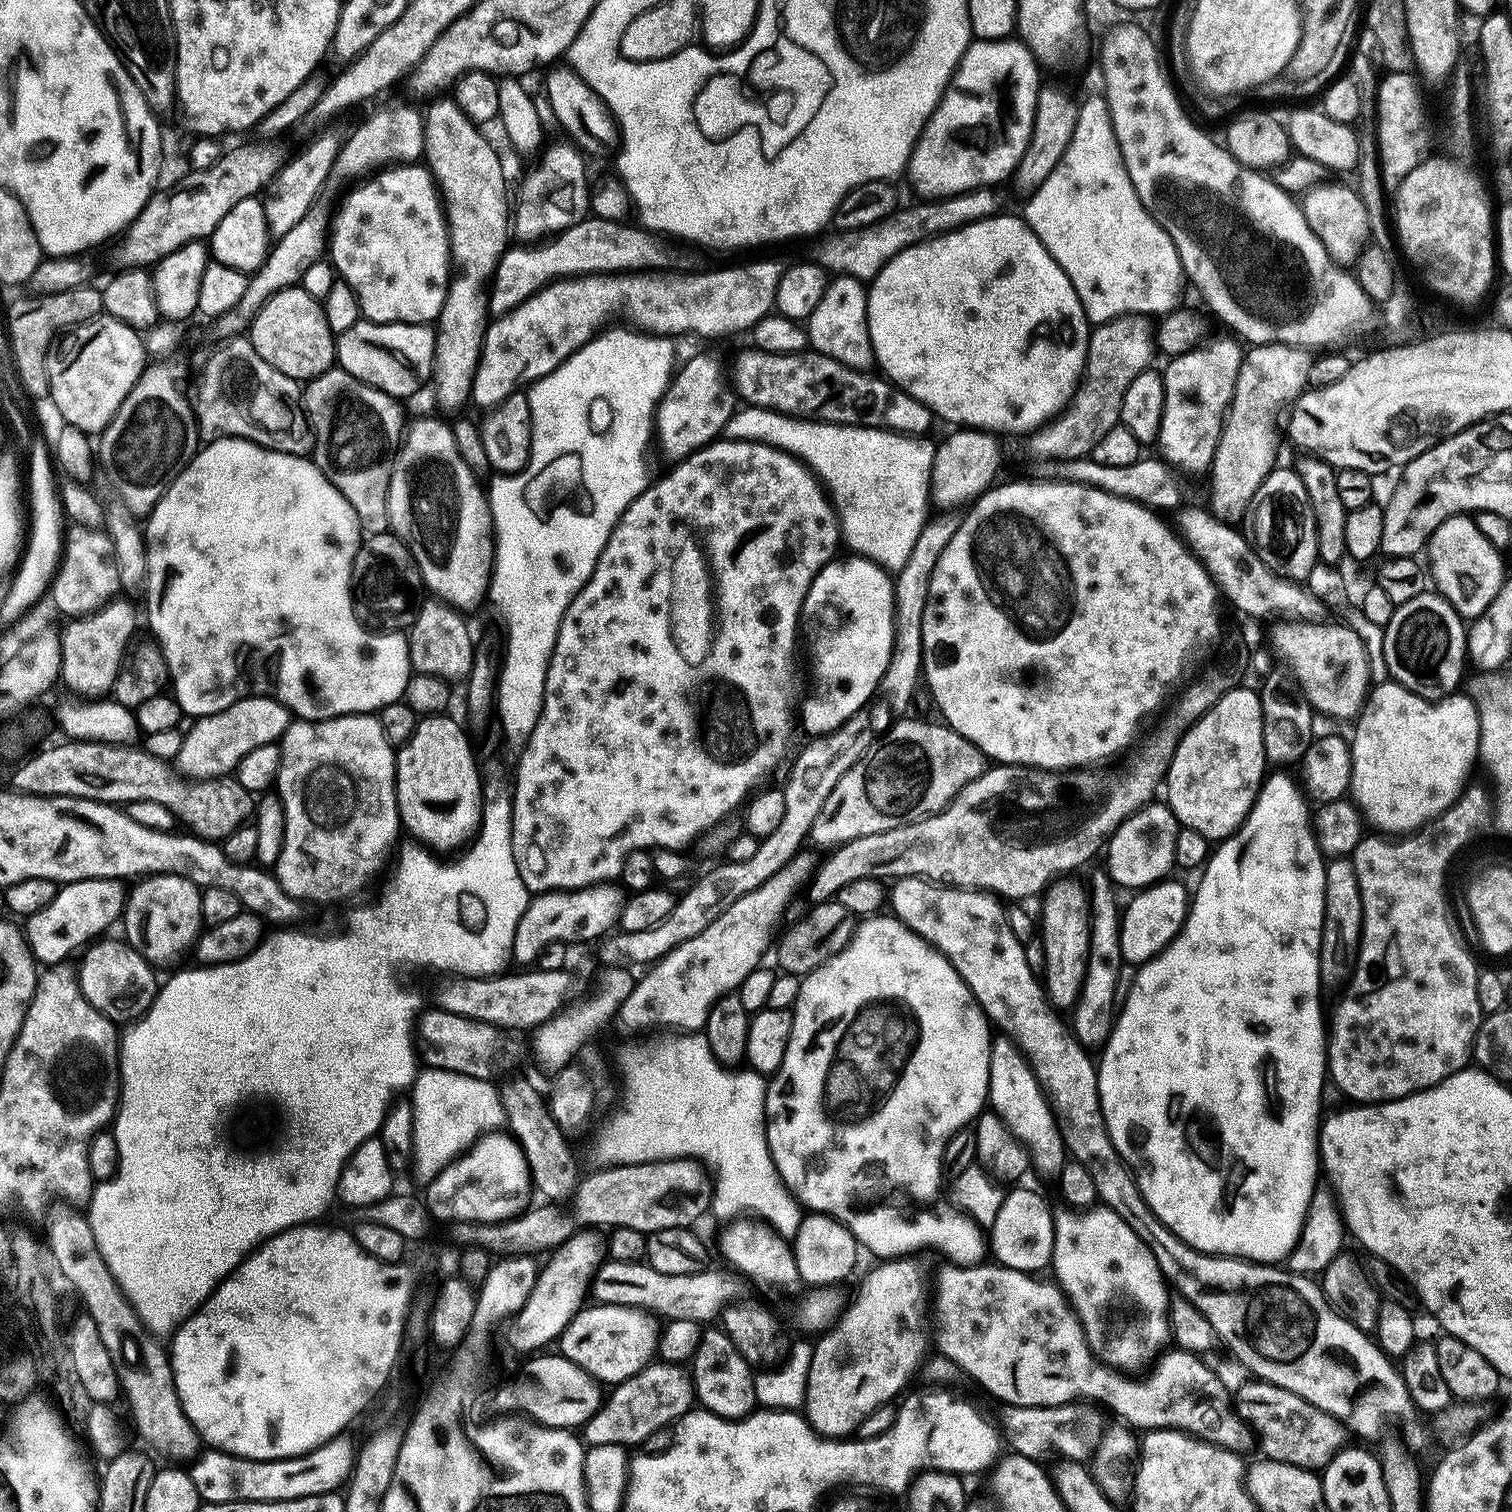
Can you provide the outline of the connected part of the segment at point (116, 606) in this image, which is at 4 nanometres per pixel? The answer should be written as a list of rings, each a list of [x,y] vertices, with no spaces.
[[[113,599],[103,608],[97,608],[95,612],[89,612],[86,616],[69,619],[68,625],[60,632],[60,675],[63,683],[68,683],[69,688],[74,691],[71,693],[79,697],[100,698],[111,693],[118,678],[118,670],[133,643],[132,635],[136,632],[136,608],[120,599]]]

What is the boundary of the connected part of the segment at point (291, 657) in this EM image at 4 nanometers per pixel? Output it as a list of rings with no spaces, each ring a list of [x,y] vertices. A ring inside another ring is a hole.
[[[217,438],[205,443],[197,451],[196,458],[184,467],[180,477],[164,491],[164,497],[152,509],[146,523],[148,523],[148,529],[145,527],[142,533],[148,550],[148,575],[146,577],[146,589],[148,588],[148,624],[152,627],[153,634],[156,635],[154,637],[155,643],[158,645],[161,654],[164,655],[164,666],[168,671],[171,695],[175,696],[179,702],[180,711],[185,717],[192,716],[191,718],[199,718],[212,716],[226,710],[240,699],[246,699],[248,696],[269,696],[270,699],[283,703],[293,717],[302,720],[333,720],[336,716],[355,716],[367,713],[369,710],[379,710],[403,697],[404,689],[408,687],[408,677],[413,675],[414,672],[412,659],[408,657],[407,639],[393,638],[391,635],[381,634],[376,630],[367,632],[360,625],[360,620],[356,617],[356,608],[352,605],[352,567],[356,564],[356,555],[359,554],[360,548],[362,552],[360,519],[354,510],[354,506],[350,506],[348,499],[328,481],[326,474],[322,474],[322,470],[318,470],[318,466],[311,459],[302,456],[291,456],[285,452],[270,452],[266,448],[259,448],[257,444],[251,444],[248,440]]]

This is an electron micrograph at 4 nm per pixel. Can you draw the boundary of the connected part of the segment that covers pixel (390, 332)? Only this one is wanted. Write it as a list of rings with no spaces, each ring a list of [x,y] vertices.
[[[362,318],[336,339],[336,364],[346,374],[358,378],[388,396],[412,396],[433,379],[436,332],[428,324],[375,324]]]

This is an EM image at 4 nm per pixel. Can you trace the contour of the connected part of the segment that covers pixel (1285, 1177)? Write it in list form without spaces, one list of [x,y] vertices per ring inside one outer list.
[[[1276,772],[1267,777],[1260,785],[1260,792],[1256,800],[1252,803],[1252,808],[1248,811],[1247,818],[1240,824],[1240,829],[1232,833],[1227,840],[1219,841],[1215,845],[1214,851],[1209,855],[1207,864],[1202,869],[1204,877],[1200,880],[1200,885],[1194,888],[1194,895],[1190,900],[1190,911],[1184,927],[1179,934],[1172,939],[1171,944],[1156,956],[1155,959],[1146,964],[1139,965],[1136,981],[1132,984],[1132,989],[1128,992],[1128,997],[1123,997],[1122,1007],[1114,1020],[1114,1029],[1109,1042],[1105,1047],[1106,1056],[1104,1062],[1100,1062],[1096,1077],[1098,1078],[1098,1090],[1100,1091],[1100,1105],[1102,1114],[1106,1122],[1106,1130],[1114,1142],[1116,1152],[1124,1160],[1125,1164],[1132,1169],[1133,1176],[1136,1177],[1136,1184],[1140,1192],[1146,1198],[1150,1210],[1154,1210],[1157,1216],[1174,1235],[1191,1248],[1196,1248],[1200,1252],[1207,1252],[1214,1256],[1234,1256],[1253,1262],[1280,1262],[1291,1252],[1292,1247],[1298,1242],[1300,1231],[1304,1225],[1304,1219],[1310,1206],[1310,1198],[1315,1194],[1319,1177],[1322,1172],[1322,1165],[1318,1155],[1318,1129],[1322,1123],[1322,1111],[1320,1112],[1320,1095],[1324,1092],[1324,1080],[1326,1084],[1326,1073],[1328,1070],[1328,1038],[1326,1035],[1326,1012],[1320,1009],[1320,943],[1322,942],[1322,930],[1324,929],[1324,895],[1326,894],[1326,857],[1320,850],[1320,842],[1317,833],[1314,831],[1314,816],[1308,813],[1308,804],[1304,801],[1305,793],[1291,780],[1284,772]]]

